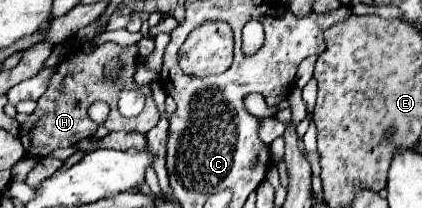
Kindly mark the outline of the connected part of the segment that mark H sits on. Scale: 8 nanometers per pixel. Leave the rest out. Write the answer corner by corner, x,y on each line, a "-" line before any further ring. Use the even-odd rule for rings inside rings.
104,42
100,46
96,46
92,52
86,52
82,48
82,44
78,44
72,52
68,52
60,64
56,66
56,72
50,76
48,80
48,88
46,92
38,98
38,104
36,104
36,110
28,116
28,120
20,126
20,134
18,138
22,140
22,146
26,148
28,154
32,156
48,156
50,152
54,152
56,148
68,148
68,146
74,146
76,142
84,140
84,138
90,138
96,134
98,130
98,124
94,124
86,110
92,102
96,100
102,100
102,102
108,102
112,112
108,116
108,120
104,122
104,126
108,130
136,130
136,132
148,132
152,126
156,126
156,122
160,120
160,112
154,104
154,98
150,94
150,88
148,86
138,86
134,82
134,74
136,74
136,66
138,66
138,60
140,60
140,54
138,54
138,46
132,44
132,46
120,46
120,44
114,44
114,42
-
112,58
120,58
124,62
124,72
122,72
122,78
120,78
120,84
102,84
102,68
112,60
-
120,88
136,88
140,90
144,96
146,96
146,106
144,110
134,116
134,118
126,118
118,112
118,92

